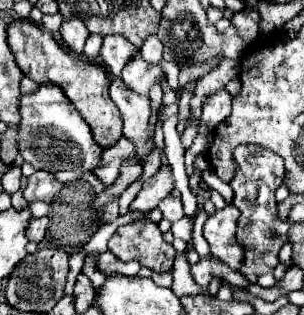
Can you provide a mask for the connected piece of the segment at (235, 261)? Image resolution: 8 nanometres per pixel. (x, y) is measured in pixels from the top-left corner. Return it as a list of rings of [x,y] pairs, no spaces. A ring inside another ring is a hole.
[[[225,206],[207,216],[203,226],[203,236],[211,246],[211,254],[229,264],[233,270],[239,270],[243,260],[243,246],[235,240],[239,210],[235,206]]]

